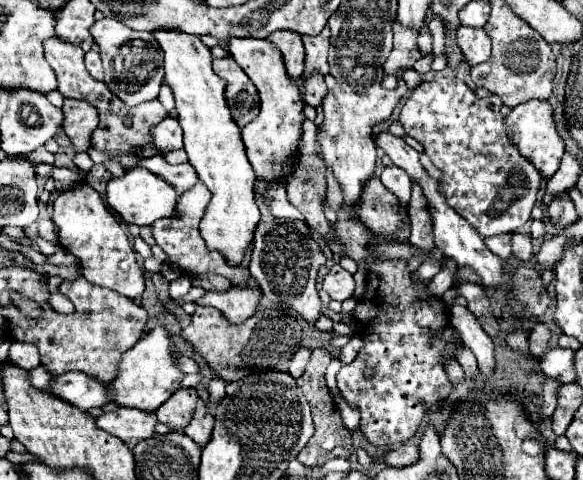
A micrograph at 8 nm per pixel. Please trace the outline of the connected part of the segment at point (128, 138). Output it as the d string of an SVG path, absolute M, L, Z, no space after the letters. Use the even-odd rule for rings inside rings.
M50 37L44 43L44 57L50 63L50 67L56 73L58 79L58 91L68 97L68 99L84 99L90 105L94 105L98 109L100 115L100 123L98 129L92 135L92 147L104 153L120 153L120 155L138 155L138 157L152 157L156 155L156 151L142 151L146 145L152 145L152 127L158 125L162 119L168 117L168 111L160 105L158 99L154 101L146 101L142 105L136 107L128 107L126 103L122 103L116 95L112 95L106 87L106 83L96 81L88 75L86 67L84 67L84 51L80 51L80 47L64 43L62 39ZM124 117L132 119L132 125L126 127L124 125Z

